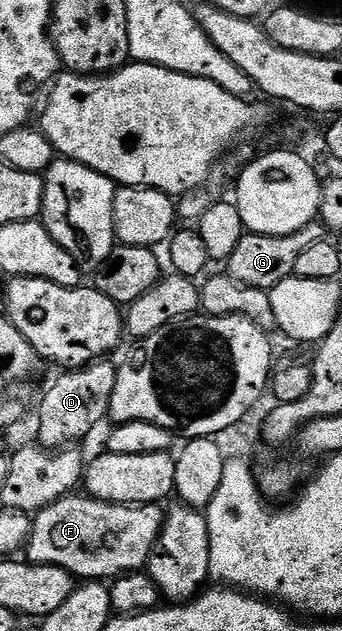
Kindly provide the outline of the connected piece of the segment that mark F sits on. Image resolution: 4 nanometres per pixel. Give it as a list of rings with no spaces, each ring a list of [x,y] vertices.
[[[86,494],[62,496],[57,502],[34,513],[25,556],[33,564],[61,566],[83,582],[103,582],[128,572],[138,572],[146,569],[149,554],[163,528],[164,515],[159,504],[110,504]]]

